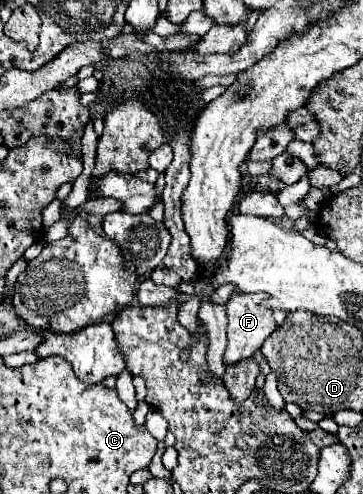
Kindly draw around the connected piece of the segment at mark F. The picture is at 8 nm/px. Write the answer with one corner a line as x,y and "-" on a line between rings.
236,294
224,304
228,314
228,346
224,362
236,364
252,358
264,340
276,330
272,310
264,308
260,304
262,300
264,294

